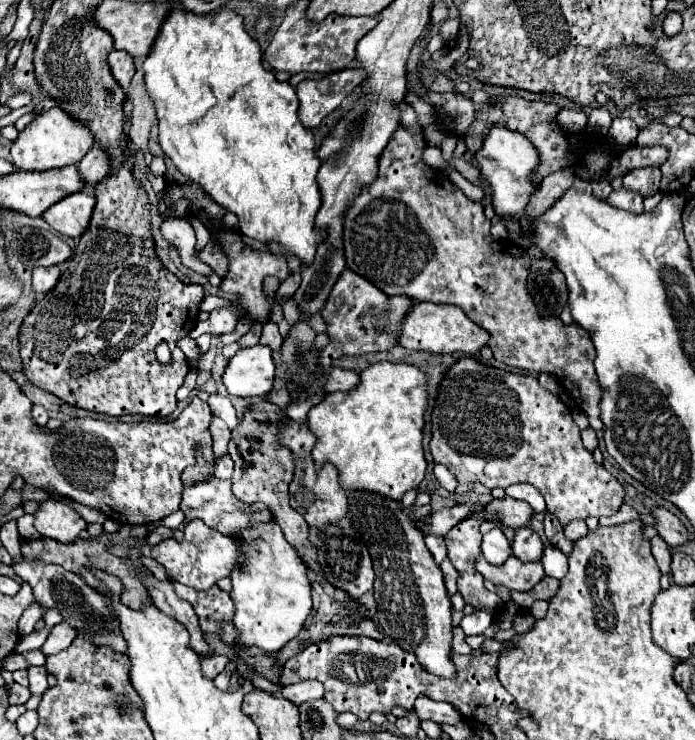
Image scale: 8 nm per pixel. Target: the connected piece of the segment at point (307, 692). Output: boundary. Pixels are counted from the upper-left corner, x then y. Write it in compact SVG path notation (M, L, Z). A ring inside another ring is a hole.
M306 680L306 682L298 682L298 684L290 684L282 688L282 696L296 706L302 706L308 700L322 698L322 694L324 694L324 688L316 680Z

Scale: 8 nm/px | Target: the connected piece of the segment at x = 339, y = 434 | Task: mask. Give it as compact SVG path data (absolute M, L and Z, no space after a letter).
M380 362L372 364L360 372L360 382L348 392L326 394L324 402L314 406L308 412L308 426L312 422L312 434L316 436L316 446L312 448L312 458L316 470L320 470L326 460L336 466L340 486L348 492L374 492L388 496L396 502L408 490L416 490L424 480L426 460L422 450L422 428L424 428L424 410L426 410L426 376L422 370L408 364Z

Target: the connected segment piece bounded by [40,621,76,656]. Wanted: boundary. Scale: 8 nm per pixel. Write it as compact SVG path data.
M62 621L56 624L50 634L48 634L48 640L41 646L42 652L45 656L50 656L50 654L57 654L62 649L67 648L68 644L76 638L76 630L68 628L68 624Z

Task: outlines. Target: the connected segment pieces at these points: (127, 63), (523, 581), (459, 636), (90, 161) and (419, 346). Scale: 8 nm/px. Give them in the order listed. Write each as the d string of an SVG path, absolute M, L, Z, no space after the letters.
M112 50L108 56L108 64L112 68L114 78L118 80L118 84L126 90L134 72L136 72L136 64L134 64L134 56L130 56L124 50Z
M514 556L508 558L504 566L492 566L484 558L478 558L476 568L478 572L482 572L486 580L490 580L496 586L504 586L510 592L528 592L544 576L542 562L520 562Z
M454 628L454 640L452 640L454 654L470 654L472 652L472 648L466 646L464 638L466 638L466 634L462 632L462 628Z
M94 144L92 150L78 164L78 174L80 174L80 180L84 182L84 186L96 186L98 182L102 182L106 178L108 170L110 170L108 156L102 152L102 148L98 144Z
M418 302L402 324L400 344L408 350L430 350L430 352L462 352L476 356L482 346L488 344L490 334L476 326L460 308L432 302Z

